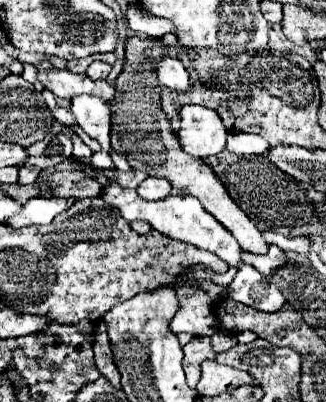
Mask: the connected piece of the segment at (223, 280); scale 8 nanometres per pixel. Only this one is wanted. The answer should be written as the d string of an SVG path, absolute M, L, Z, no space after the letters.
M229 268L225 274L201 274L201 278L213 278L213 282L217 282L217 286L229 286L235 272L237 272L237 268Z

